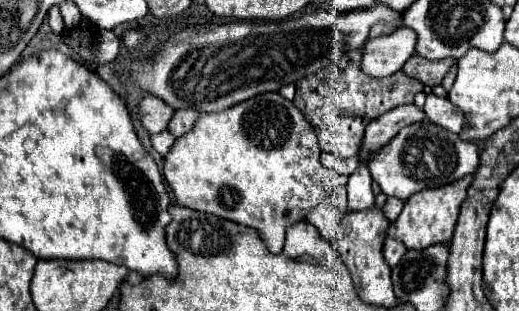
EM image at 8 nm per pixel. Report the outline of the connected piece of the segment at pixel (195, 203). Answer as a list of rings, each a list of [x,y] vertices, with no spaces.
[[[278,92],[254,96],[238,106],[230,106],[230,110],[202,112],[194,130],[176,138],[174,146],[164,156],[164,176],[178,204],[256,228],[262,232],[270,252],[280,252],[284,248],[286,228],[304,220],[310,208],[338,188],[338,174],[320,164],[320,148],[314,128],[294,102],[282,98]]]

